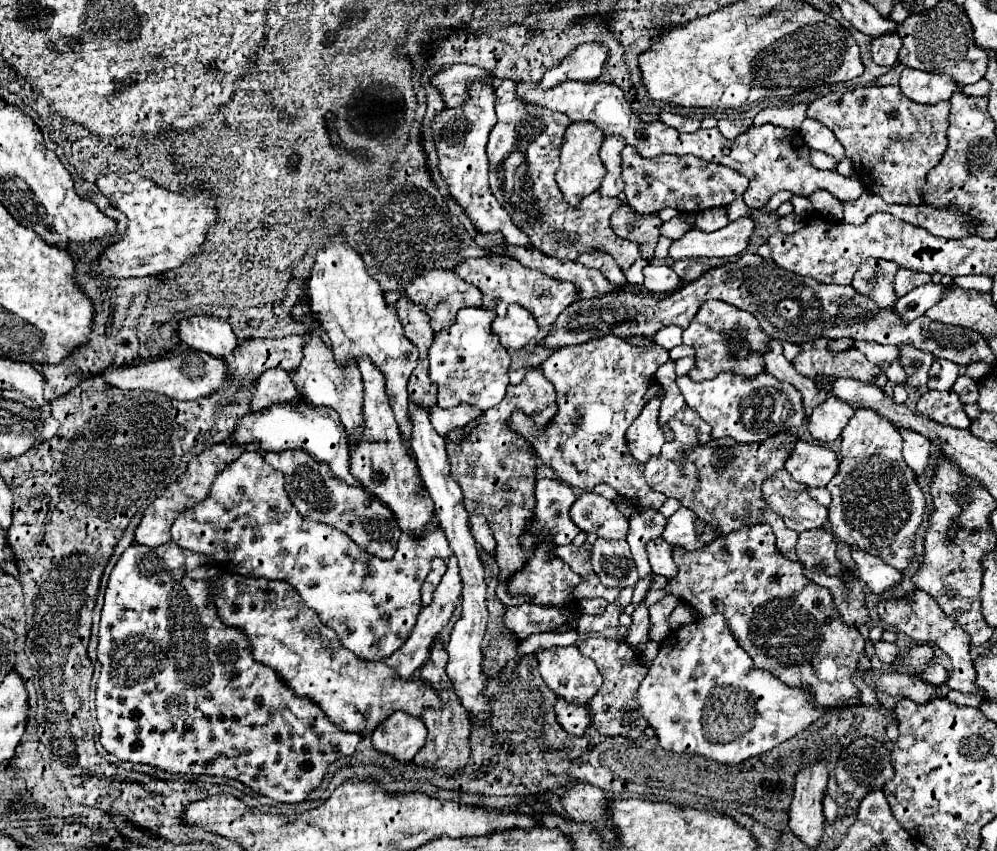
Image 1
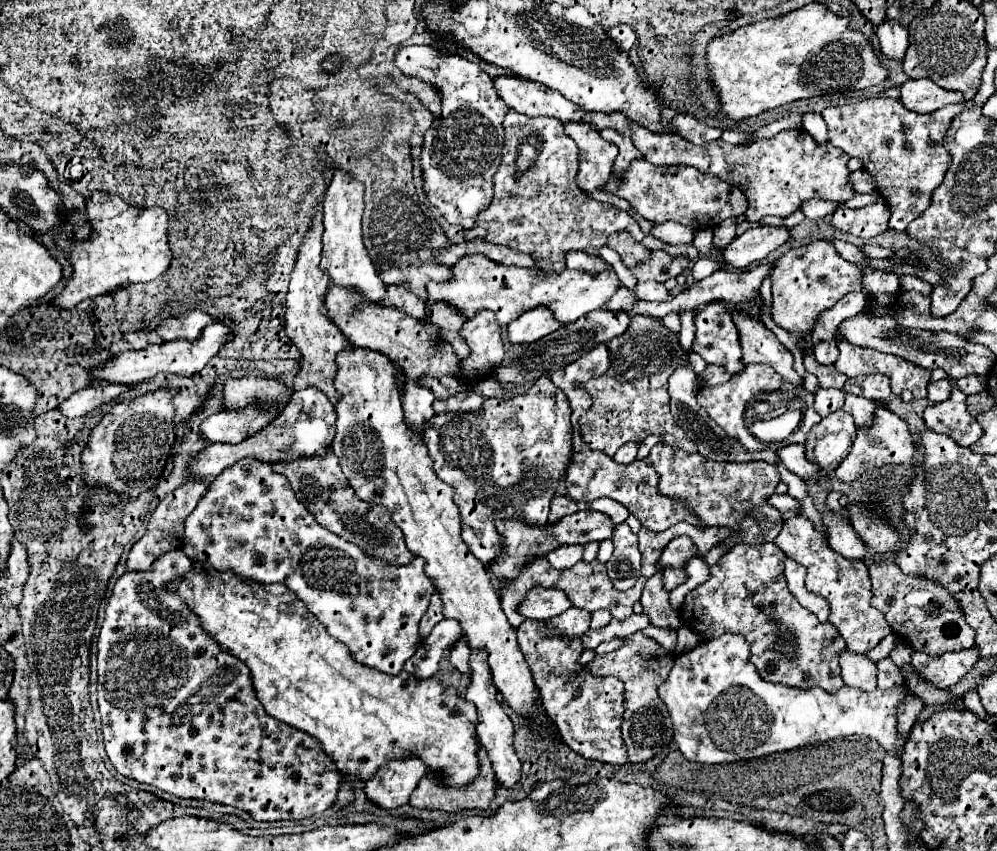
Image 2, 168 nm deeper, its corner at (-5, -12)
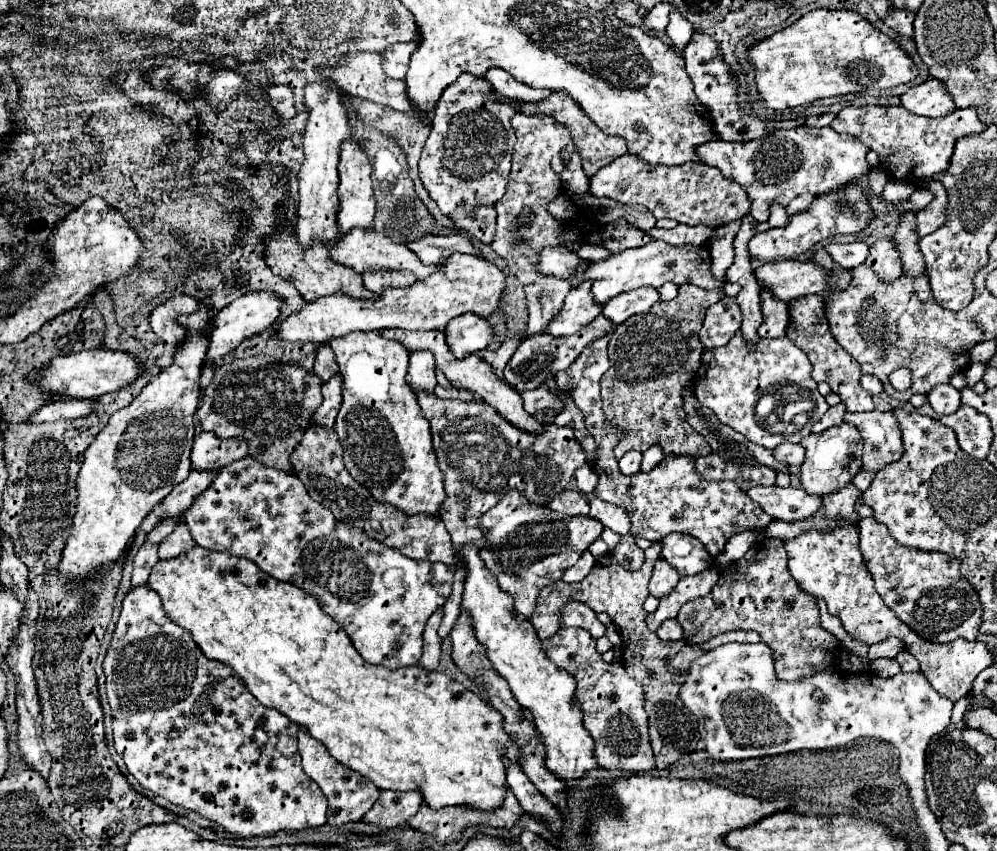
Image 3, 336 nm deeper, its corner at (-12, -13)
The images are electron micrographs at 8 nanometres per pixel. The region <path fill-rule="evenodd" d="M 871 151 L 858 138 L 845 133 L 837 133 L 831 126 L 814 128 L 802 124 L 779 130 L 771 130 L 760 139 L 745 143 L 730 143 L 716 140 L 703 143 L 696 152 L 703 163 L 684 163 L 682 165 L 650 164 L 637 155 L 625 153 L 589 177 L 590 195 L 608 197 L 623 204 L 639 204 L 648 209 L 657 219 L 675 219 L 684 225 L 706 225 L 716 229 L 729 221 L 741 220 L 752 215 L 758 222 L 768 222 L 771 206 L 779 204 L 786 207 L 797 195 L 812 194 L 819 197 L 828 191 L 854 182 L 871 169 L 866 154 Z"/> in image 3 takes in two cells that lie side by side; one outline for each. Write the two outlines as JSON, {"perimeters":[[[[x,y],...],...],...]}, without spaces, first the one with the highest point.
{"perimeters":[[[[806,124],[771,130],[762,138],[745,143],[716,140],[696,148],[704,164],[718,168],[724,177],[742,186],[751,202],[749,214],[758,222],[768,222],[773,204],[786,207],[803,194],[819,197],[862,177],[871,169],[866,161],[869,151],[865,143],[852,135],[837,133],[831,126],[814,128]]],[[[625,153],[589,177],[590,195],[608,197],[623,204],[639,204],[657,219],[675,219],[684,225],[706,225],[716,229],[729,221],[749,215],[750,198],[733,179],[728,179],[716,167],[703,163],[682,165],[650,164],[637,155]]]]}

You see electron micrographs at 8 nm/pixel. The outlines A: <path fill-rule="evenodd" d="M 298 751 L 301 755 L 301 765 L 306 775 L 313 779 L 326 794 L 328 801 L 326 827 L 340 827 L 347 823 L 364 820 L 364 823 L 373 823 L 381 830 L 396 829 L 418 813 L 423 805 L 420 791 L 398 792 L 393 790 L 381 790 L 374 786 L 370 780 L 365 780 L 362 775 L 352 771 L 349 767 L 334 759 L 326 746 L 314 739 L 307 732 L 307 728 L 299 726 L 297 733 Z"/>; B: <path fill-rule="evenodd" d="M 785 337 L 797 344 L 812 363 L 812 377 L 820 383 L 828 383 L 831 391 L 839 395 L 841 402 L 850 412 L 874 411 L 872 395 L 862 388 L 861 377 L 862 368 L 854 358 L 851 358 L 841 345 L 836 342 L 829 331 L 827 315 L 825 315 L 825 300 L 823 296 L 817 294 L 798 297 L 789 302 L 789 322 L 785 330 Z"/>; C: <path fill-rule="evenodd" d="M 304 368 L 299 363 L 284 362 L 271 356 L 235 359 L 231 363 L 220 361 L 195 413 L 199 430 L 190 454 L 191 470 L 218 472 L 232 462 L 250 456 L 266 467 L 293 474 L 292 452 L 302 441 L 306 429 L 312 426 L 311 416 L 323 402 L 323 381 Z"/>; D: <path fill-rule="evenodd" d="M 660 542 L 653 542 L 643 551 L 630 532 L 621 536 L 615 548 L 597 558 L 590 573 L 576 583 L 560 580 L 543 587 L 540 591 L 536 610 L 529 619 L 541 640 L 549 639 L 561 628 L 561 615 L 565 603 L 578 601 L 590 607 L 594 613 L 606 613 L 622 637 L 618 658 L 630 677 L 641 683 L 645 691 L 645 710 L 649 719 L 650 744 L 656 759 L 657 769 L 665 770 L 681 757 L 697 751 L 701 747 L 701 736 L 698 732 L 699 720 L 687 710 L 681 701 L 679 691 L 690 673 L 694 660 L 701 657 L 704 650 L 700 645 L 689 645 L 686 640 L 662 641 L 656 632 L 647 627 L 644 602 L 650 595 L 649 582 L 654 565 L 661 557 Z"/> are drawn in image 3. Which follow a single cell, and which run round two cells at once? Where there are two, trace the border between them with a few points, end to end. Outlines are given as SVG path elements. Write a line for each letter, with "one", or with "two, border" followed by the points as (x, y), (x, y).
A: two, border (382, 790), (378, 798), (363, 815), (363, 818)
B: one
C: two, border (199, 430), (211, 432), (220, 438), (241, 438), (247, 444), (247, 455)
D: two, border (610, 551), (616, 561), (627, 570), (636, 570), (642, 564), (645, 551)

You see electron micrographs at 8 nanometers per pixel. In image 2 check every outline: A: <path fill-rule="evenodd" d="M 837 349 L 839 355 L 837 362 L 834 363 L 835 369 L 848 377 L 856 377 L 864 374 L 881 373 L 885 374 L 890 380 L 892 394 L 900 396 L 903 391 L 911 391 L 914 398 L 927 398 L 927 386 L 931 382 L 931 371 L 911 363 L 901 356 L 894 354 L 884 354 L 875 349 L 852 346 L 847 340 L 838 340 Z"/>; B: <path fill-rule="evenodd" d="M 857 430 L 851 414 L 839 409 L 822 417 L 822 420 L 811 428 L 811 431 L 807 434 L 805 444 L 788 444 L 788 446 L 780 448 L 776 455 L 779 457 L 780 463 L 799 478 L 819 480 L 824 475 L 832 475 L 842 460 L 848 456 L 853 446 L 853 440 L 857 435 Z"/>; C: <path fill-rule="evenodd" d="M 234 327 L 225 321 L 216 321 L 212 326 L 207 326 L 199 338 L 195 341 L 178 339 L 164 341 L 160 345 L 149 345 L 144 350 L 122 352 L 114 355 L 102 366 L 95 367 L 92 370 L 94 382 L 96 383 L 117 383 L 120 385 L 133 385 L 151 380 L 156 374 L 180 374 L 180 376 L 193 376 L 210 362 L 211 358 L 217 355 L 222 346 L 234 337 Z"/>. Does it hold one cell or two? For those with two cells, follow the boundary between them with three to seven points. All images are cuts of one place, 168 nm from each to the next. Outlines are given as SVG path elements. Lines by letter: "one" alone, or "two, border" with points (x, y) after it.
A: one
B: two, border (804, 444), (804, 454), (818, 466), (819, 471), (823, 475)
C: one

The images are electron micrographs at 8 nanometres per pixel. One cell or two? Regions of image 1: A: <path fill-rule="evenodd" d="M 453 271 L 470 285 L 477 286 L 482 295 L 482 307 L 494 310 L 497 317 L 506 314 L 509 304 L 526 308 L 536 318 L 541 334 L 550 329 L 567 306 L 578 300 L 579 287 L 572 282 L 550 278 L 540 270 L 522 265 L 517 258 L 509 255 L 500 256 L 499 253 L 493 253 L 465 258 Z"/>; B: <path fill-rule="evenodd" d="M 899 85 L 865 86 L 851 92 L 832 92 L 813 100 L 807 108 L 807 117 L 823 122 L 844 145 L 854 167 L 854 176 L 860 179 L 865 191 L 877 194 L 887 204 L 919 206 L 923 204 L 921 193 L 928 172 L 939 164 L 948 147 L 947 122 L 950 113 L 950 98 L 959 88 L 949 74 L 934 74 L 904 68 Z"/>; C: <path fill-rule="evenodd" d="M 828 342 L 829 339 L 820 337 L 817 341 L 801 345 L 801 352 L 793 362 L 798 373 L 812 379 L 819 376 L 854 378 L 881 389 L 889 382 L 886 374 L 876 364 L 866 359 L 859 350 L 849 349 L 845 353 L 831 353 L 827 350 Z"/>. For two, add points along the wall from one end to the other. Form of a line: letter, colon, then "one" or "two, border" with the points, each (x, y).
A: one
B: two, border (899, 85), (899, 89), (913, 101), (920, 103), (948, 101)
C: one

